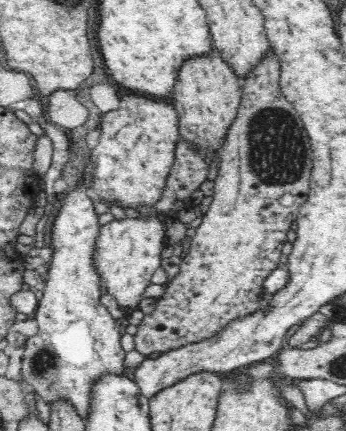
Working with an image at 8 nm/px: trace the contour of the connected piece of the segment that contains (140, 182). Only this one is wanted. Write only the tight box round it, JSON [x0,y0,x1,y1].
[90,94,180,210]

